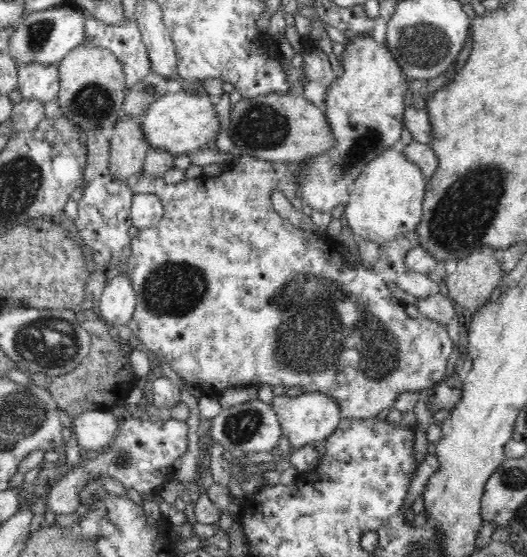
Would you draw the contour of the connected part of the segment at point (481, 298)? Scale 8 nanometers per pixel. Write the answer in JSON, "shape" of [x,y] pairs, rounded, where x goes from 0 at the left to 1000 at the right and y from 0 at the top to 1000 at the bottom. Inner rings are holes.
{"shape":[[[917,440],[867,467],[865,485],[843,501],[848,526],[890,562],[920,546],[953,501],[953,447]]]}

